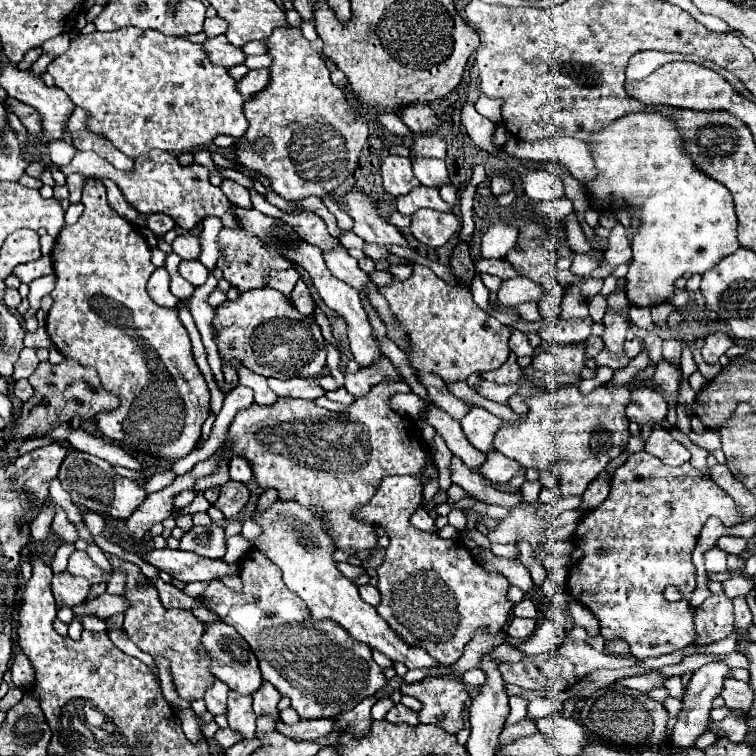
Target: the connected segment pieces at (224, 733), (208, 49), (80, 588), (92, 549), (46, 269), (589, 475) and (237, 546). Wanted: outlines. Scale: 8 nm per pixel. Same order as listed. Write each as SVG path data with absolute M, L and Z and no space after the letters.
M220 728L220 730L214 734L214 740L216 740L222 748L230 748L230 746L234 746L236 742L240 742L240 734L232 732L230 728Z
M224 34L216 36L216 38L208 38L204 44L202 44L206 56L210 58L212 64L218 64L218 66L234 66L234 64L242 64L244 62L244 52L236 46L232 46Z
M62 572L52 578L52 594L56 598L56 608L74 608L84 602L90 590L90 582L84 578L72 578L68 572Z
M88 546L86 548L86 552L88 552L88 556L100 566L100 568L104 568L106 572L110 572L112 574L112 566L110 566L110 562L106 560L106 556L100 552L100 548L98 546Z
M40 256L38 260L26 262L26 264L18 264L14 268L14 274L20 278L22 284L30 284L32 280L46 276L46 274L54 274L54 262L50 256Z
M562 386L540 396L526 396L524 400L530 406L530 414L520 426L500 428L494 436L494 448L508 458L518 460L524 468L536 468L538 472L558 464L562 494L582 496L606 464L622 454L630 438L630 420L624 414L624 408L630 404L630 390L626 386L602 386L596 392L602 392L602 402L598 404L580 400L576 386Z
M232 536L228 538L226 542L226 554L220 558L222 562L228 562L228 564L238 564L240 558L250 550L250 542L244 540L242 536Z

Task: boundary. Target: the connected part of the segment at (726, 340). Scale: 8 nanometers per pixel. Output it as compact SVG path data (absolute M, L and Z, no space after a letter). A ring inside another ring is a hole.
M714 332L710 336L706 336L704 340L704 346L702 346L702 358L708 362L708 364L716 364L718 358L732 346L732 338L724 332Z

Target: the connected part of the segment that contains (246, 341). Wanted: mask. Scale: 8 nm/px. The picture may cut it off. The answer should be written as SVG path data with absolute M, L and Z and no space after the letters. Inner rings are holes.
M260 288L260 290L248 290L240 294L236 300L228 300L216 310L216 342L222 358L238 358L246 368L250 368L256 374L262 376L274 376L278 380L290 380L290 378L312 378L318 376L326 364L326 340L322 340L320 326L312 316L300 314L288 296L272 290L272 288Z

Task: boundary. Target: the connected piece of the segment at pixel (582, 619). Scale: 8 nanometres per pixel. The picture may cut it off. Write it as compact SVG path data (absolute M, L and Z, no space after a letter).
M573 601L570 604L570 614L574 618L574 622L578 626L582 626L590 637L596 636L600 633L600 626L598 620L585 606L580 602Z

